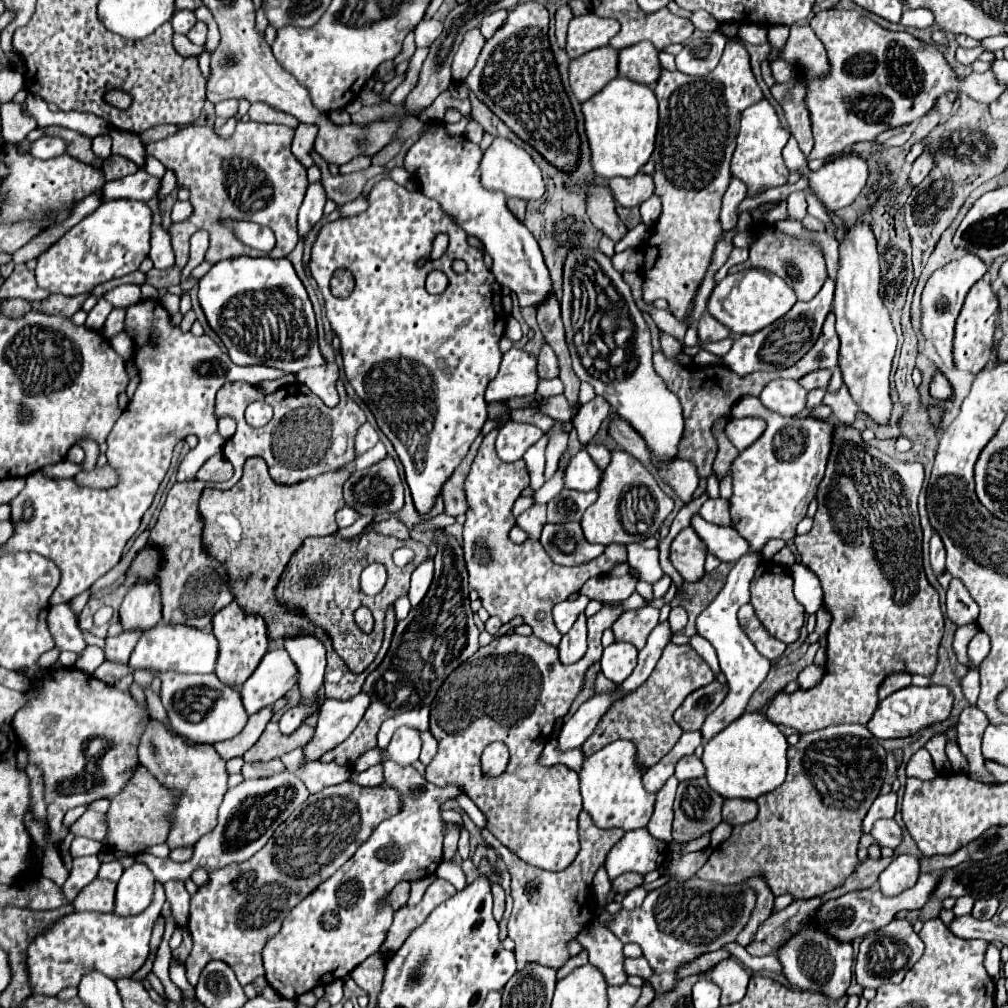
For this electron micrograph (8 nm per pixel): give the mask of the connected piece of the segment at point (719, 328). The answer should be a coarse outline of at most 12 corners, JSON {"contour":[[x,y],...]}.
{"contour":[[703,314],[697,330],[703,342],[729,338],[727,326]]}

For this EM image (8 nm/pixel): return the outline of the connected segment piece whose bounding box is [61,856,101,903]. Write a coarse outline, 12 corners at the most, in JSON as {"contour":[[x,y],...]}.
{"contour":[[97,856],[73,860],[71,876],[61,887],[69,903],[97,878]]}

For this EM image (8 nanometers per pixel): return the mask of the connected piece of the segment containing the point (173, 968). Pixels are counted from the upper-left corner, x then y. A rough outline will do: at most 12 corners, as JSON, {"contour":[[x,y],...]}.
{"contour":[[171,960],[171,980],[185,996],[193,998],[195,992],[185,978],[185,964]]}

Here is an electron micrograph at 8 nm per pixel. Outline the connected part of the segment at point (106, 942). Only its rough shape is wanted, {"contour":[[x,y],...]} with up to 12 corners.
{"contour":[[165,902],[137,916],[75,912],[27,950],[33,994],[99,970],[133,976]]}

